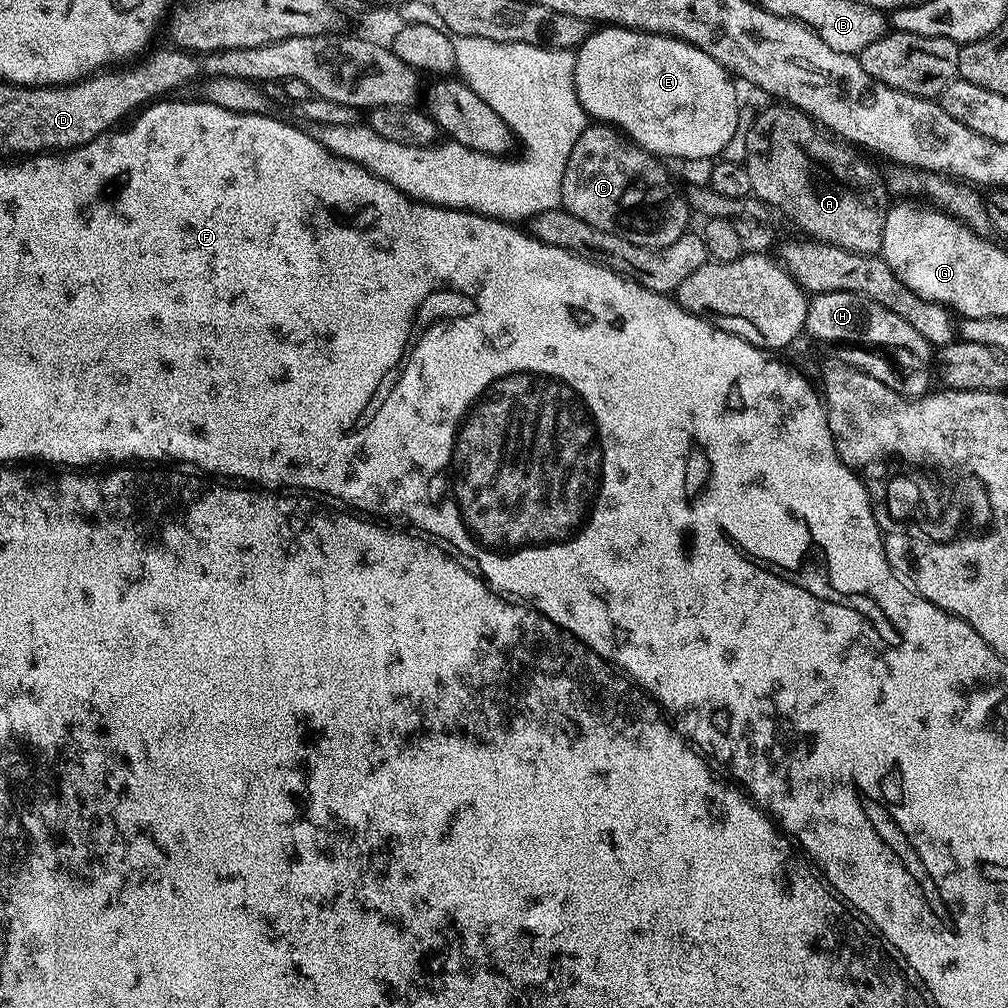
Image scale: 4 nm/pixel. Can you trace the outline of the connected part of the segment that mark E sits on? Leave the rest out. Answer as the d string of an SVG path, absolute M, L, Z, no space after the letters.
M600 26L575 49L574 55L574 86L578 102L582 102L585 112L593 121L620 129L629 140L647 152L669 161L711 161L719 157L723 153L720 151L735 138L736 127L740 124L737 81L731 72L714 62L710 54L698 50L698 46L677 40L675 36L659 36L657 32Z

